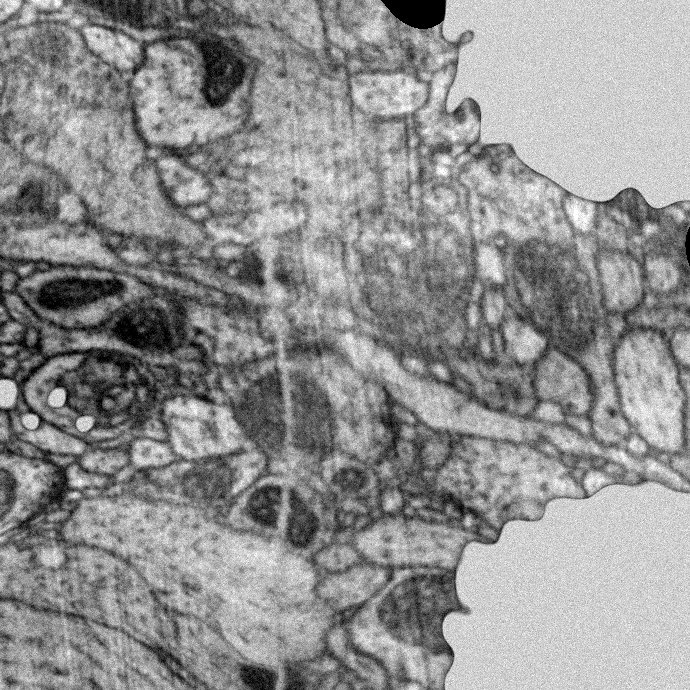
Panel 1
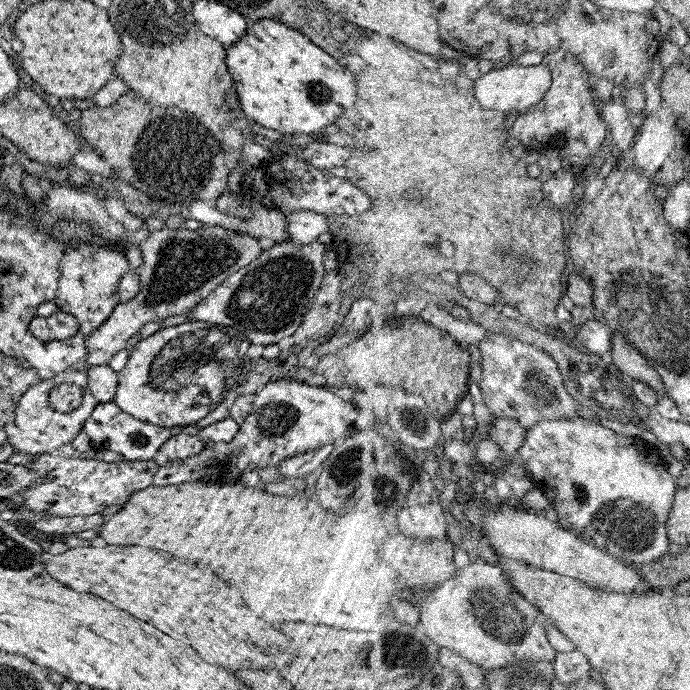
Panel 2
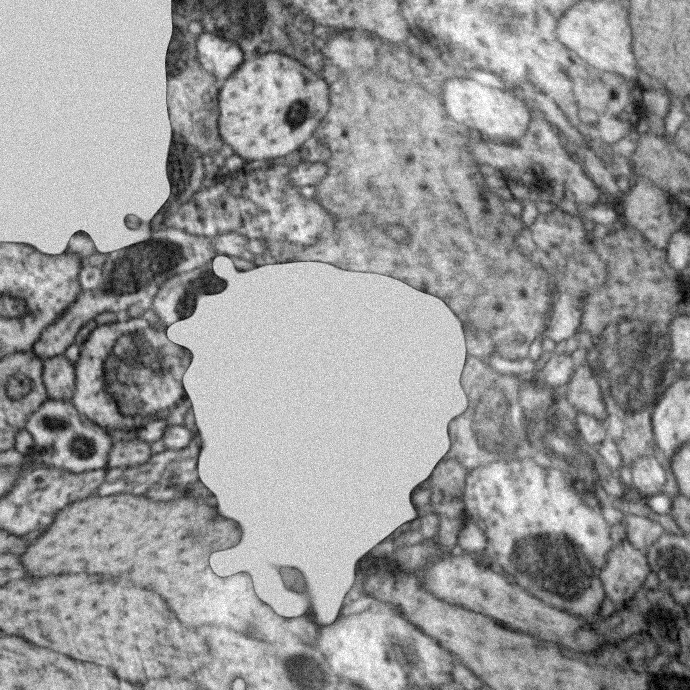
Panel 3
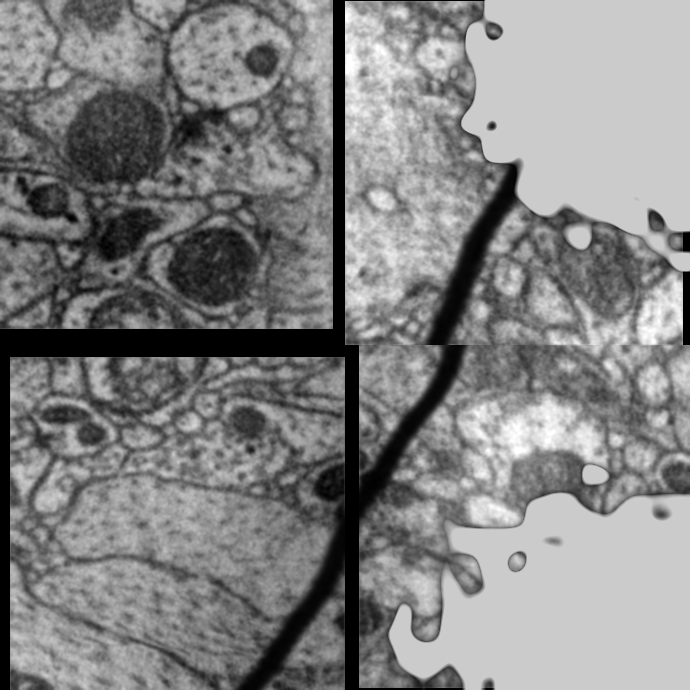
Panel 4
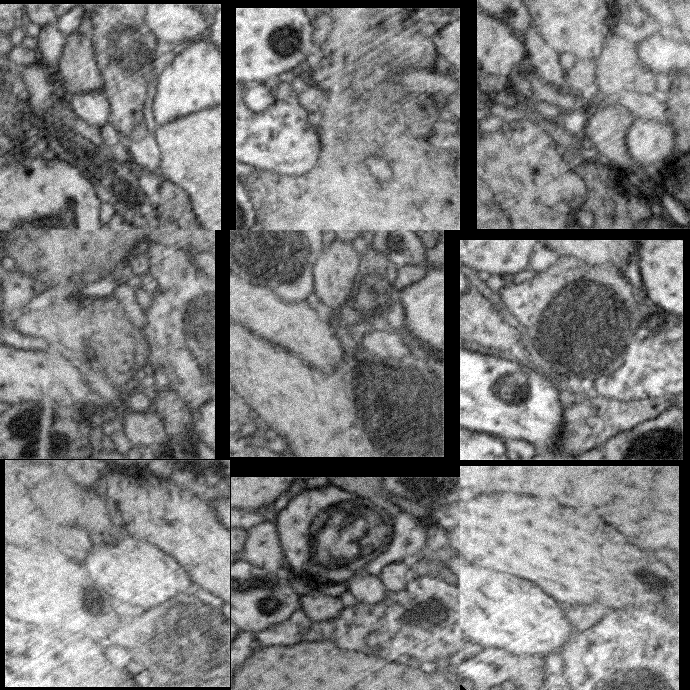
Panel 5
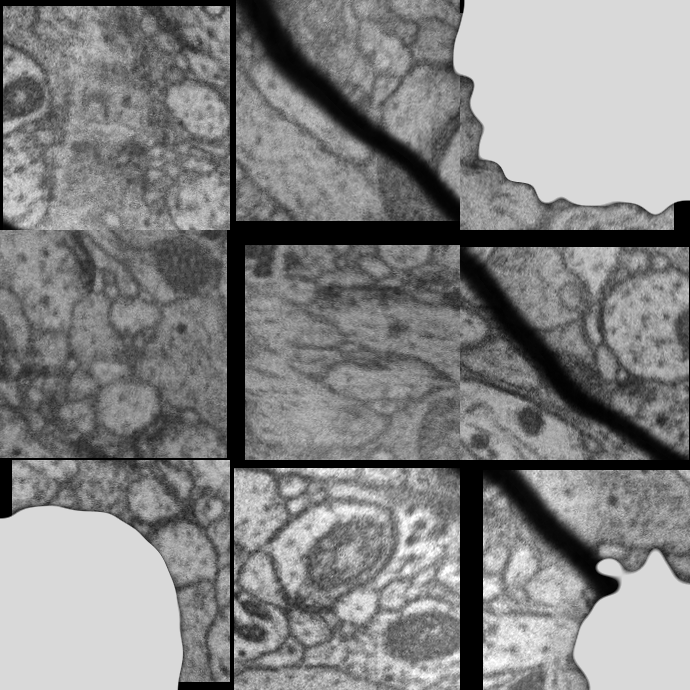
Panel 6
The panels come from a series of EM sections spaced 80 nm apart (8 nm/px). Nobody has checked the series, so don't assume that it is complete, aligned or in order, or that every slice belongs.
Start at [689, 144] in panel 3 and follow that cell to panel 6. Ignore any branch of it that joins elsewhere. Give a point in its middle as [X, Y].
[129, 316]

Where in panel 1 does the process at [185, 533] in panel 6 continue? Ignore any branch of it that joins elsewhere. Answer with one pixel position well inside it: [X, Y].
[654, 400]

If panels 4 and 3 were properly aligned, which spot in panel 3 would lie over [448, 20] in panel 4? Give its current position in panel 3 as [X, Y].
[479, 66]

